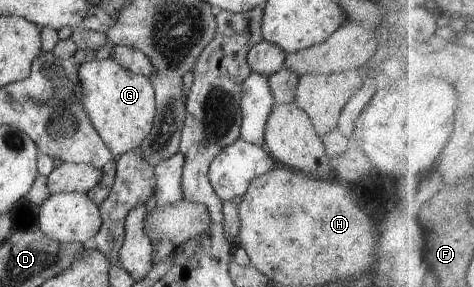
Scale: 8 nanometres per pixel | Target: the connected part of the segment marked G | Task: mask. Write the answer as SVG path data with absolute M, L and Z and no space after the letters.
M113 58L104 60L93 60L81 64L78 69L78 80L81 82L80 92L82 106L93 124L99 137L111 150L113 157L127 153L132 149L138 148L141 142L151 133L156 114L155 90L152 81L144 75L139 75L121 67L120 63Z

